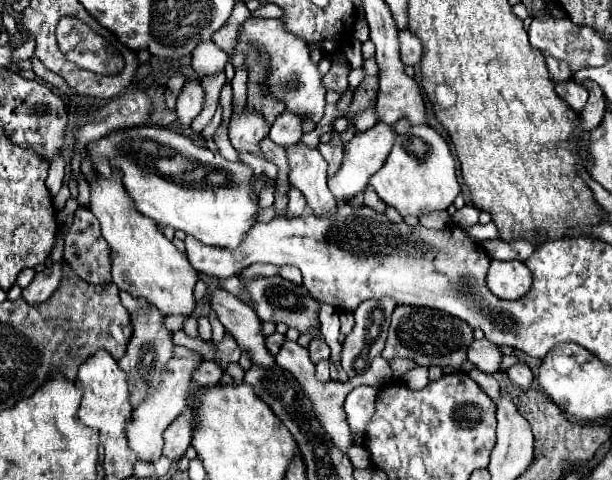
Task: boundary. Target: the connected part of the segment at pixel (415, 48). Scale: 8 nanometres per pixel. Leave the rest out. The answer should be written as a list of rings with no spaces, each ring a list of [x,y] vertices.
[[[398,31],[400,37],[400,59],[404,65],[418,65],[422,59],[422,45],[420,39],[410,31]]]

